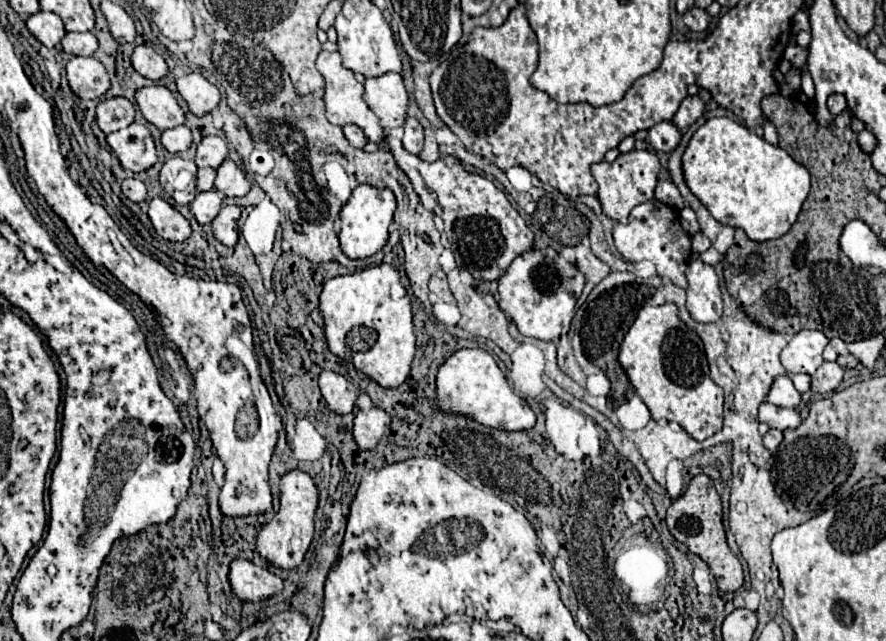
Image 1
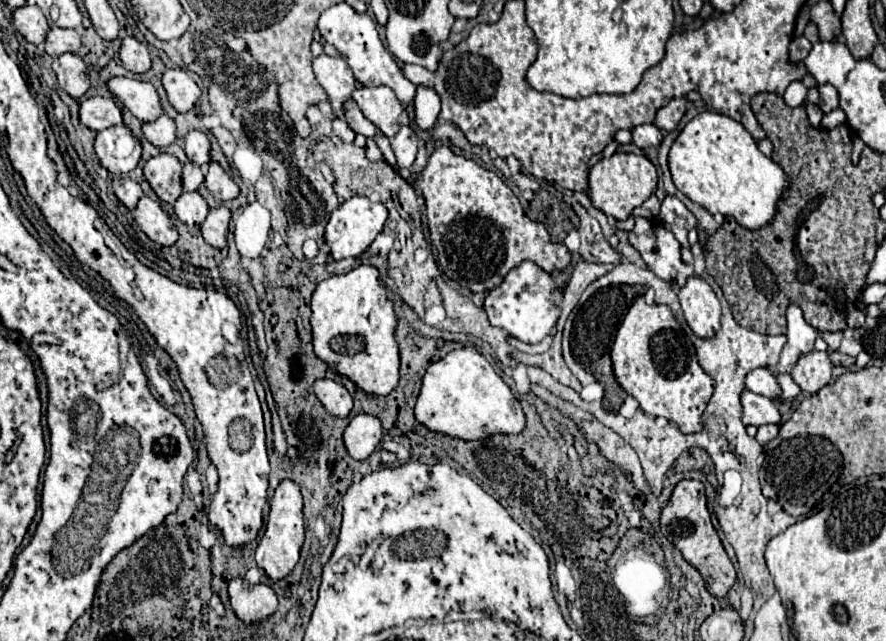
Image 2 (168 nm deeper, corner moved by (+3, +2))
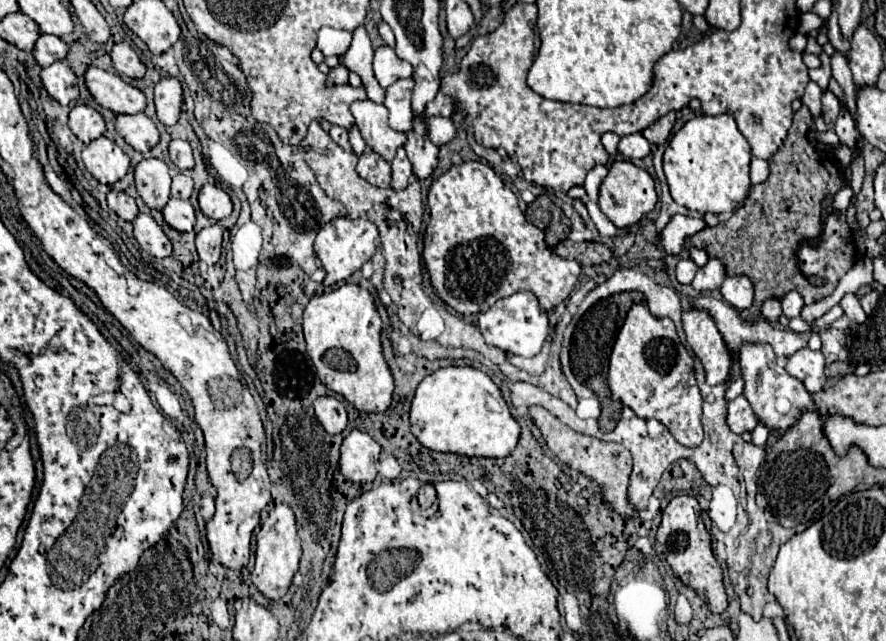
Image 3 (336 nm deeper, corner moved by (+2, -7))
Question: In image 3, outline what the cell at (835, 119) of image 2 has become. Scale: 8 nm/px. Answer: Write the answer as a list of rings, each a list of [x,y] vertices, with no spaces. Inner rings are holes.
[[[822,52],[819,58],[822,62],[822,66],[819,69],[810,69],[808,73],[810,79],[815,81],[820,88],[825,91],[825,85],[829,84],[831,78],[830,57],[825,52]]]

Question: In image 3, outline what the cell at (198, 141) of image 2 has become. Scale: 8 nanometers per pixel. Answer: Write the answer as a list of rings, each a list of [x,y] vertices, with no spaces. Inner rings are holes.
[[[172,140],[170,142],[170,158],[182,172],[194,168],[194,152],[192,152],[190,144],[184,140]]]

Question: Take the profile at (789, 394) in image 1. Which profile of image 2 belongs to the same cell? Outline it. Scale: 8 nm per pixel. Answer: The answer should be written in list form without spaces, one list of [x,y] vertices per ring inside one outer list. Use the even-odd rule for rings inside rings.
[[[759,367],[753,369],[745,375],[745,387],[757,395],[765,395],[769,399],[777,399],[779,397],[779,385],[777,379],[773,375],[771,369],[767,367]]]

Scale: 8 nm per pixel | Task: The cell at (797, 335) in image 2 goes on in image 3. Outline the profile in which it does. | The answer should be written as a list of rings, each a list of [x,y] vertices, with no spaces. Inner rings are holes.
[[[788,292],[788,294],[782,298],[782,310],[784,310],[784,316],[786,316],[788,320],[794,318],[794,316],[800,316],[802,308],[804,308],[804,302],[802,302],[800,294]]]

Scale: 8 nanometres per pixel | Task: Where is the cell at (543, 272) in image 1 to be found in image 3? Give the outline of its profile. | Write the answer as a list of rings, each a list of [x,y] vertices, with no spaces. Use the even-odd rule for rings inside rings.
[[[520,290],[508,298],[498,300],[490,310],[482,312],[478,318],[478,330],[490,346],[498,346],[504,352],[518,356],[536,356],[548,336],[548,312],[542,310],[538,298],[530,290]]]

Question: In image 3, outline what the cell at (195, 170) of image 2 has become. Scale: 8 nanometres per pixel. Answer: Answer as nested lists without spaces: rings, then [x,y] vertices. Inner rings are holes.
[[[178,172],[178,174],[172,178],[172,196],[174,196],[174,198],[188,200],[192,192],[194,192],[192,176],[190,176],[188,172]]]

